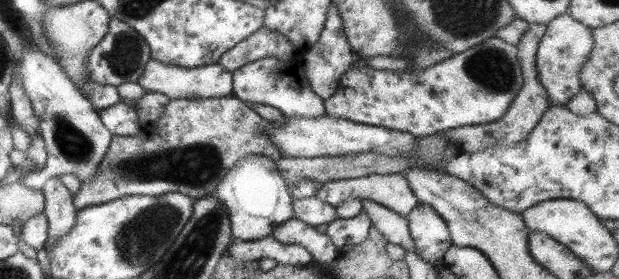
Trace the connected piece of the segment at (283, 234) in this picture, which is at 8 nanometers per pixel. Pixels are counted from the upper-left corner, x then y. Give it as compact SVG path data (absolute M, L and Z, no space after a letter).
M294 216L287 221L273 227L271 236L281 244L299 244L309 252L312 262L331 263L341 252L325 233L319 233L315 227L311 227Z

